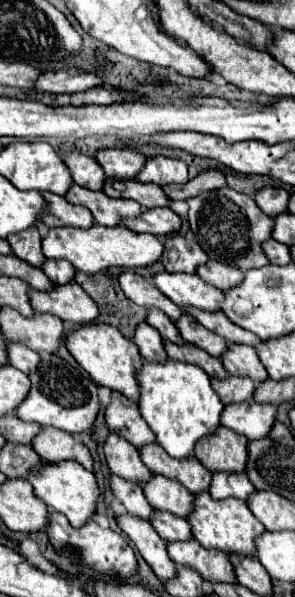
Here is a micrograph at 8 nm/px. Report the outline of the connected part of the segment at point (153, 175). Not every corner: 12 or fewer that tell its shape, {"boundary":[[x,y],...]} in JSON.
{"boundary":[[152,157],[136,175],[140,183],[188,183],[180,159]]}

